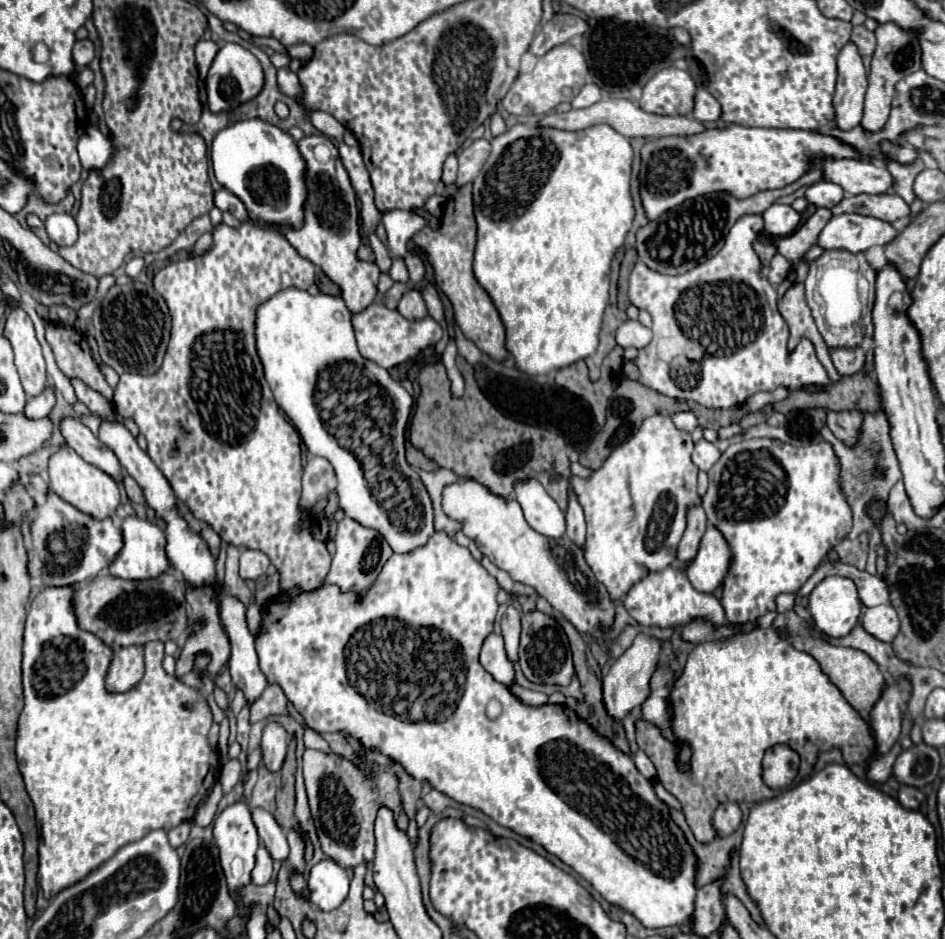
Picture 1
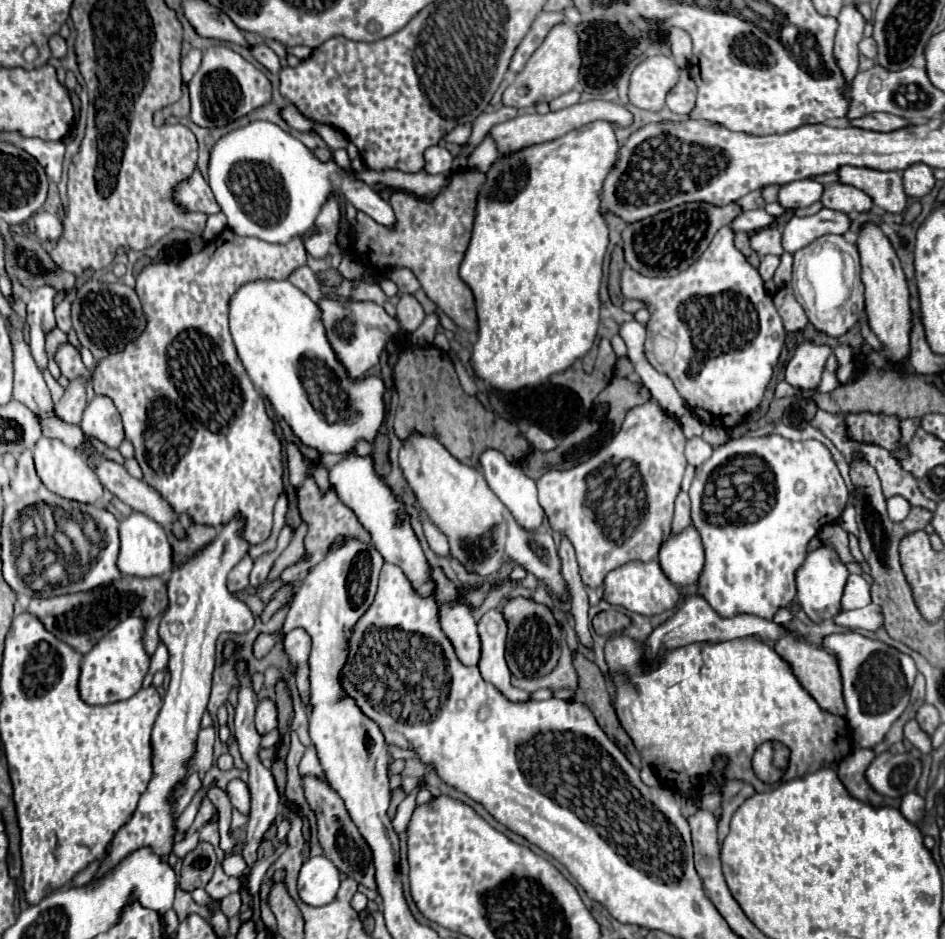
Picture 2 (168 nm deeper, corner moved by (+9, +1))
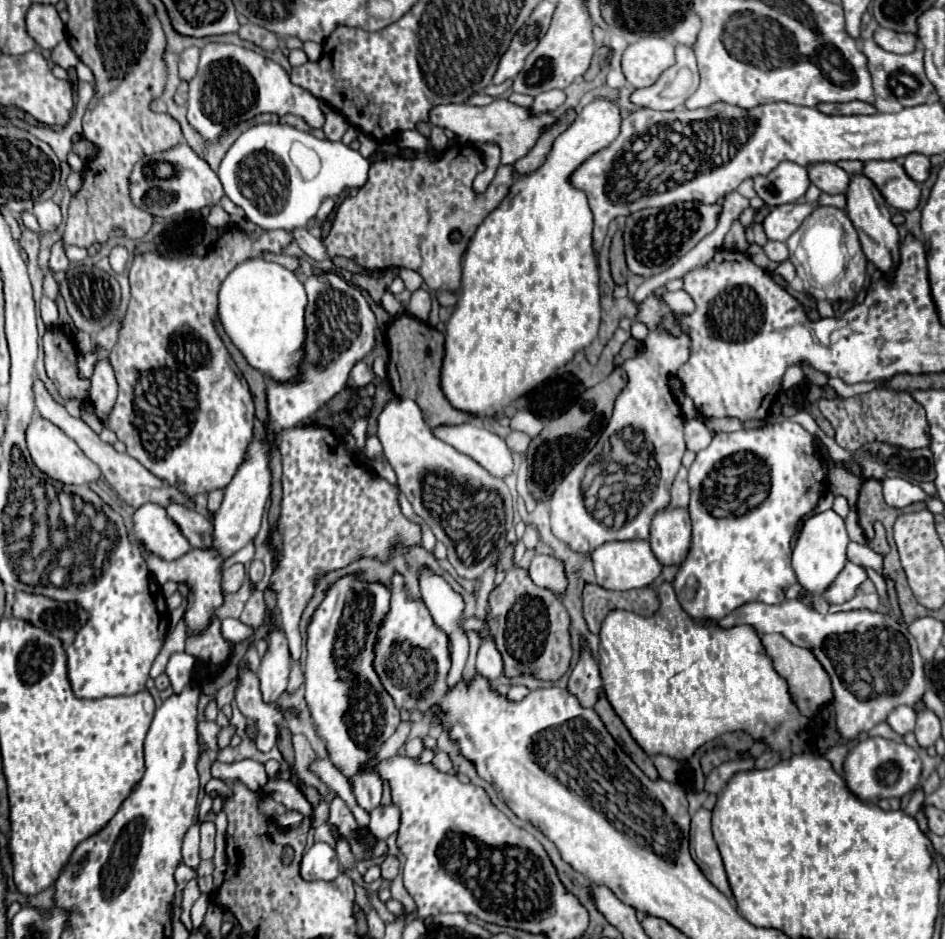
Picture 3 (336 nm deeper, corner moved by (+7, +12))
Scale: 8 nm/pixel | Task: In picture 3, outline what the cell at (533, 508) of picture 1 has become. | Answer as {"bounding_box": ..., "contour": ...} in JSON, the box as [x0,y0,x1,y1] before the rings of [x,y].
{"bounding_box":[434,423,514,477],"contour":[[[480,423],[436,427],[434,435],[456,447],[460,453],[478,461],[490,475],[508,477],[514,469],[512,453],[502,437],[484,429]]]}

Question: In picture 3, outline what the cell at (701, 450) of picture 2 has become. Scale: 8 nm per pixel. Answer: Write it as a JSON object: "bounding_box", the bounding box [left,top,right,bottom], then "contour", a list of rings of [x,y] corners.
{"bounding_box":[684,419,712,453],"contour":[[[692,419],[692,421],[686,421],[686,427],[684,427],[684,439],[686,439],[686,447],[694,453],[706,449],[712,441],[712,433],[706,429],[704,421],[702,419]]]}

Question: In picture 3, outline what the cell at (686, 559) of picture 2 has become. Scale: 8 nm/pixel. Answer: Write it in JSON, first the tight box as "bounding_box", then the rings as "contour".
{"bounding_box":[650,509,690,565],"contour":[[[688,509],[660,511],[650,527],[650,545],[662,565],[680,565],[690,551]]]}

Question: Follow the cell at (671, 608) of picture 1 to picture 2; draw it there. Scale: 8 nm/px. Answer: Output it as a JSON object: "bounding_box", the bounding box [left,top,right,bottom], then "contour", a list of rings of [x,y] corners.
{"bounding_box":[604,560,678,616],"contour":[[[634,560],[620,568],[614,568],[604,578],[604,600],[612,606],[622,606],[630,612],[640,612],[644,616],[654,616],[666,610],[672,610],[678,602],[678,588],[660,572],[660,564],[656,560],[642,562]]]}

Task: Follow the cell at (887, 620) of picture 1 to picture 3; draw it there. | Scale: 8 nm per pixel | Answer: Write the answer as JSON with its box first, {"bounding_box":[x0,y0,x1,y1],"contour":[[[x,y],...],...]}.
{"bounding_box":[830,579,880,613],"contour":[[[866,579],[860,587],[858,587],[858,593],[842,603],[842,605],[830,605],[830,613],[838,613],[838,611],[854,611],[854,609],[870,609],[870,611],[878,611],[880,607],[880,601],[878,601],[878,593],[872,585],[870,579]]]}

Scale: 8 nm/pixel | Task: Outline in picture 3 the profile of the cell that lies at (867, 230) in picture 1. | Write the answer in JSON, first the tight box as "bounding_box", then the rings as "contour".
{"bounding_box":[764,203,818,241],"contour":[[[786,203],[778,205],[766,219],[764,231],[772,241],[788,241],[788,237],[802,225],[802,221],[818,207],[818,203]]]}

